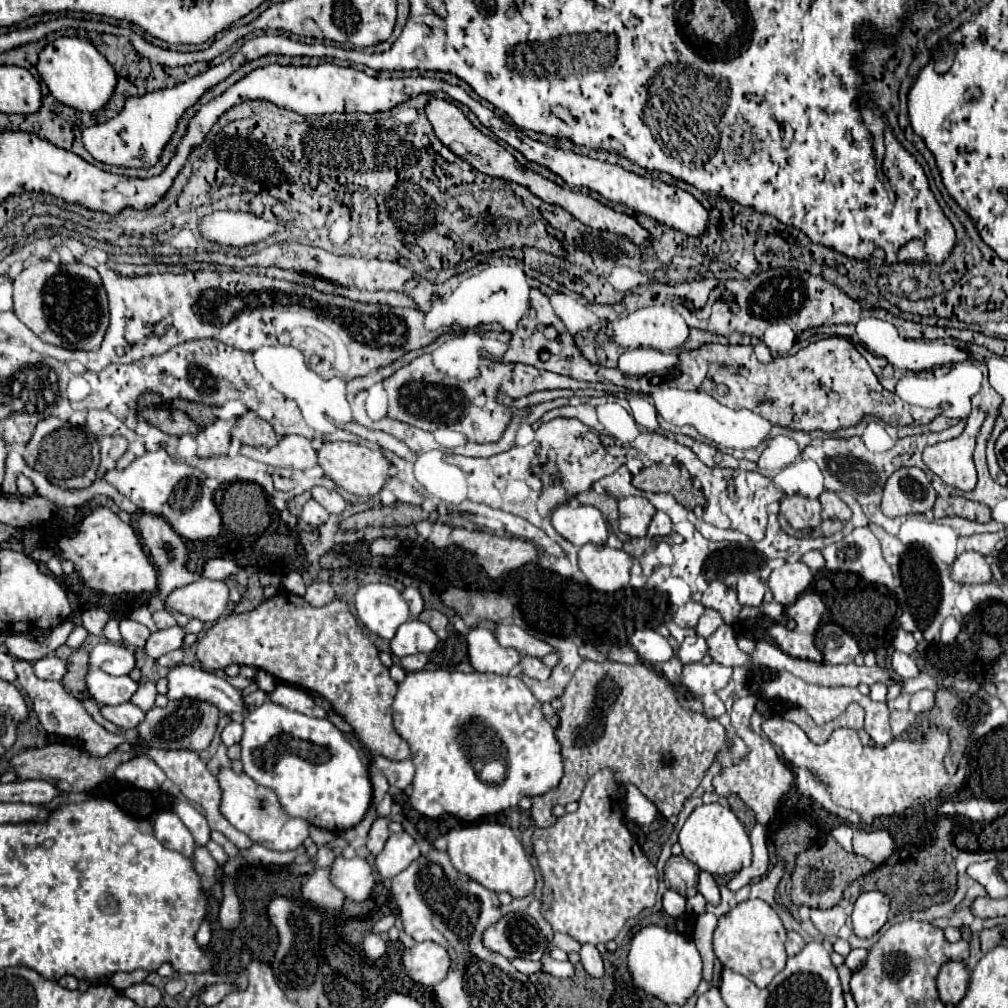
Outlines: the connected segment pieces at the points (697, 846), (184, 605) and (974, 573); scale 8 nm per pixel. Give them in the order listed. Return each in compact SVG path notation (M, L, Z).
M716 802L700 804L692 810L678 834L678 842L682 846L682 856L710 874L732 874L752 864L752 844L744 830L744 824L728 806Z
M200 578L188 586L182 586L168 594L164 602L186 616L202 622L216 622L228 608L228 586L224 580Z
M962 552L952 564L952 578L960 584L986 584L992 580L990 564L978 552Z

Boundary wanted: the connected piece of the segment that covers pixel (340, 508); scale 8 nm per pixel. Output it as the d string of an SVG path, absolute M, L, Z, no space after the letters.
M314 486L310 492L312 492L312 498L318 504L322 504L330 514L342 514L344 512L346 502L344 502L344 498L336 490L328 490L328 488L322 488L322 486Z

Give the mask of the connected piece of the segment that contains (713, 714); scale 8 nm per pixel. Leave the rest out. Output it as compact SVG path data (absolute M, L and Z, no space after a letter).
M694 662L690 666L684 666L680 680L694 694L694 698L702 700L704 714L708 718L718 718L726 710L724 710L724 702L716 696L716 692L724 688L730 678L732 678L732 668L728 666L722 666L718 662L712 664Z

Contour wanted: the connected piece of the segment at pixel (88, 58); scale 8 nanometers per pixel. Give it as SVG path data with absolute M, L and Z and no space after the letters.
M60 36L54 42L46 44L38 54L36 70L58 102L80 112L100 110L110 100L116 86L116 74L108 60L90 42L80 38Z

